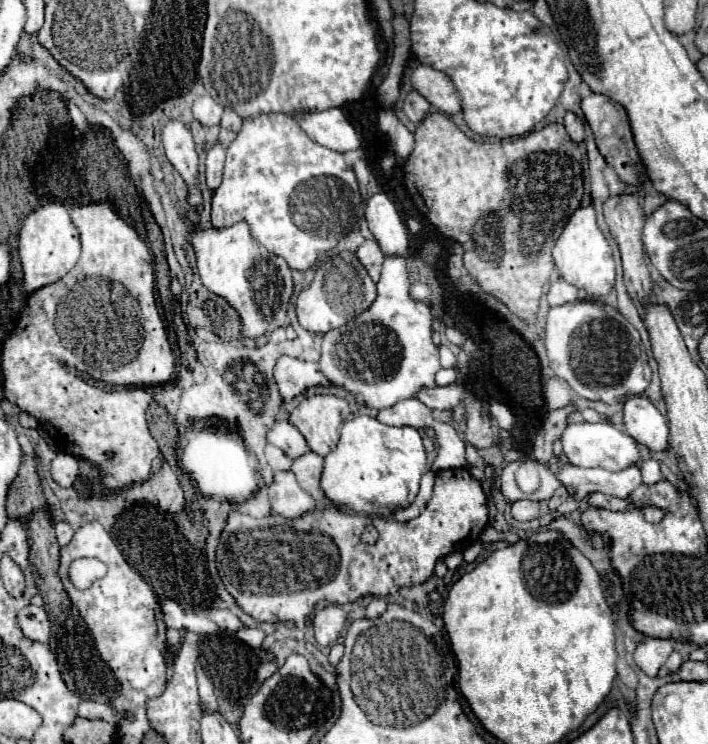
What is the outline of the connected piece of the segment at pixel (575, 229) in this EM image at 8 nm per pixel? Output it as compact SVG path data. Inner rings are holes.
M579 207L569 223L565 225L563 233L559 235L555 247L553 247L553 259L555 267L559 271L559 277L567 283L583 289L591 299L605 297L613 291L615 285L615 261L611 255L611 247L603 233L597 227L595 221L595 209L593 207Z

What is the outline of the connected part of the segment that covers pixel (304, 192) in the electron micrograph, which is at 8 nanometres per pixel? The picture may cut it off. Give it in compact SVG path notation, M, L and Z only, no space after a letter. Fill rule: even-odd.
M259 113L257 117L245 117L235 141L227 147L225 173L221 185L213 191L215 201L211 207L211 223L215 227L233 225L235 221L247 221L251 235L271 249L271 253L283 257L291 269L305 271L315 265L321 253L333 249L357 223L357 209L361 197L357 195L357 179L353 169L345 163L343 154L331 151L311 141L285 113Z

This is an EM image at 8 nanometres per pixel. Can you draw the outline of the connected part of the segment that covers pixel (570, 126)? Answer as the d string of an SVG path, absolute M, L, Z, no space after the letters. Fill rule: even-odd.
M567 113L565 115L565 129L567 129L569 137L575 143L581 143L585 139L585 125L583 125L583 121L575 113Z

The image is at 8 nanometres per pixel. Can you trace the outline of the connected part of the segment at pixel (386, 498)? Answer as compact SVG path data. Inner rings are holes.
M359 415L343 423L337 447L325 457L321 491L327 499L353 513L363 513L369 503L395 511L415 501L425 469L427 457L417 429L389 427L377 423L373 417Z

